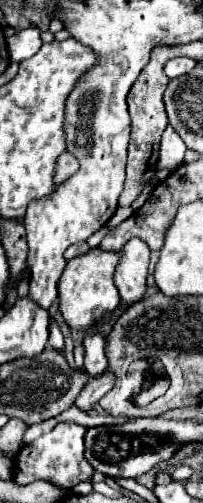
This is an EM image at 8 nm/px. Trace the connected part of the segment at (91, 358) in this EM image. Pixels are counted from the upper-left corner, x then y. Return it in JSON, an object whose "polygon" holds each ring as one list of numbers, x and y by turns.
{"polygon":[[100,333,88,335,84,339,84,347,86,347,84,373,88,377,100,377,106,371,106,367,108,367,106,353,104,353,104,335,100,335]]}

